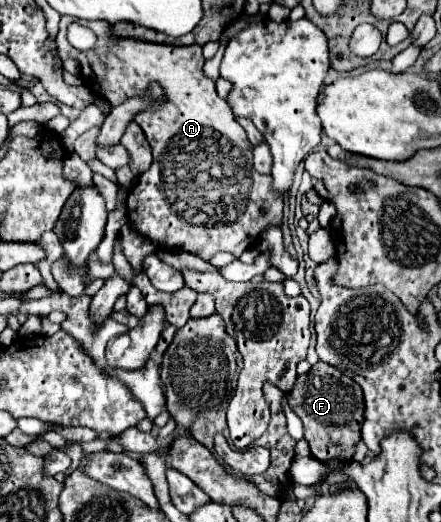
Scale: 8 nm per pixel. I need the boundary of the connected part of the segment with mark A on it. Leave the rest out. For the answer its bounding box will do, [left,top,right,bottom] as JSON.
[56,16,284,260]

